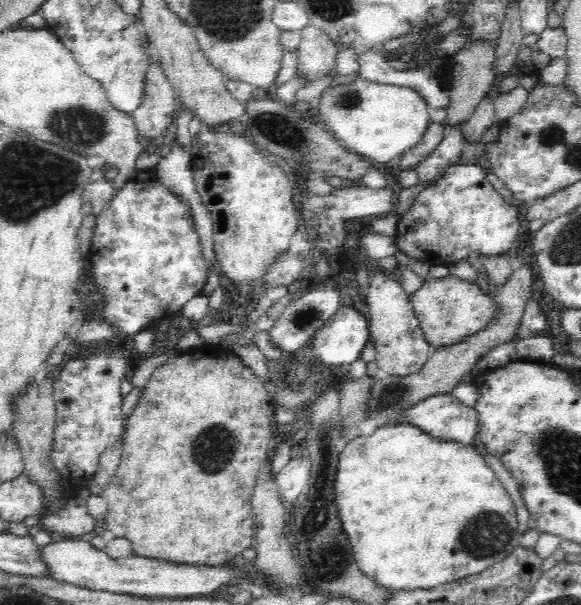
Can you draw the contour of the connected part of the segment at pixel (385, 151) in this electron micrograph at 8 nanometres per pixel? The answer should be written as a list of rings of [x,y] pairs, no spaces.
[[[360,77],[352,83],[324,89],[318,105],[312,103],[312,106],[316,121],[332,130],[336,141],[376,163],[388,163],[396,155],[412,149],[430,124],[427,102],[415,89],[376,84]]]

